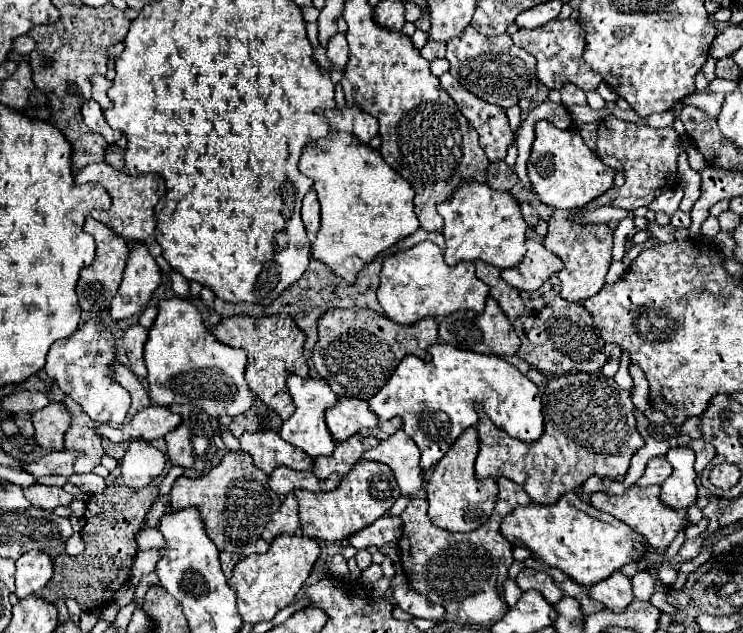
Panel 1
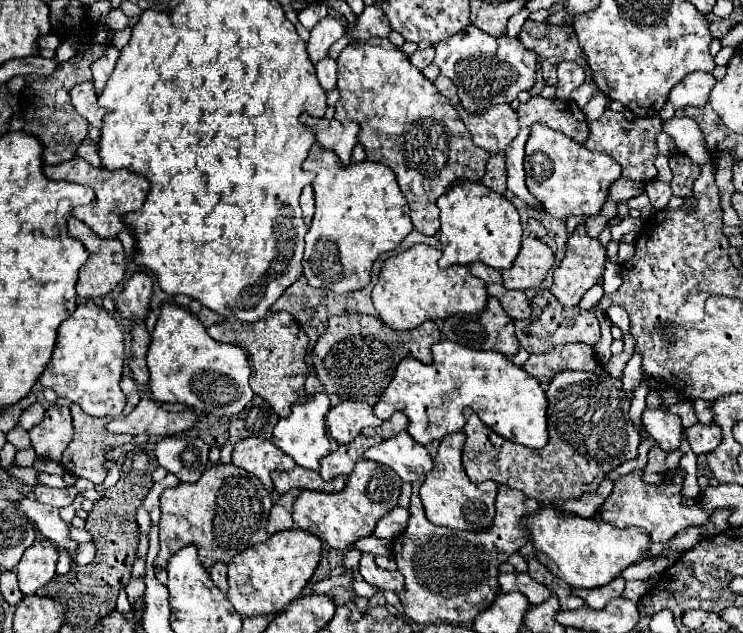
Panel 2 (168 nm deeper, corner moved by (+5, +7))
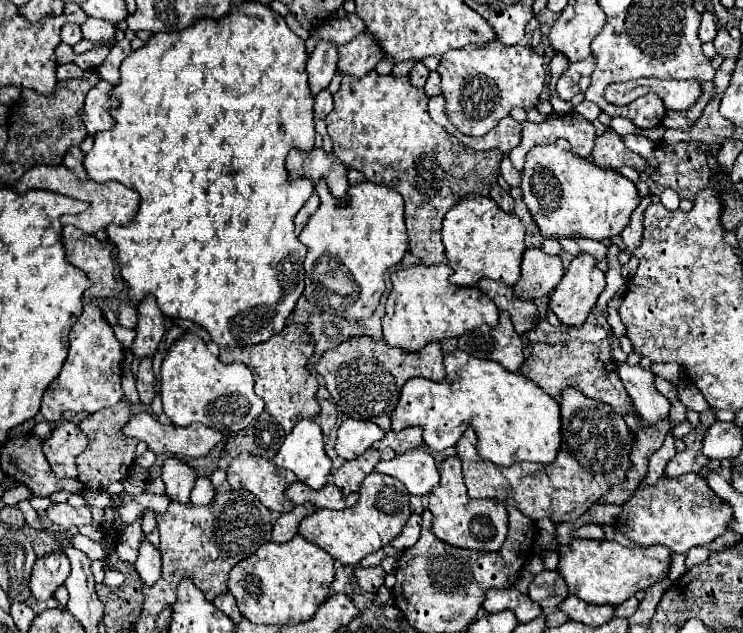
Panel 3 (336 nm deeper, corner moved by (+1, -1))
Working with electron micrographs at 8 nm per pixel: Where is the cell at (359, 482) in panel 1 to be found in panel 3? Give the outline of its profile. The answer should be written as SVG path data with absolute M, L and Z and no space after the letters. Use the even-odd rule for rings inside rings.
M373 471L365 477L359 491L359 501L355 507L343 511L317 509L313 515L303 519L299 525L299 535L317 547L325 549L335 561L343 565L357 565L363 557L389 545L403 529L411 515L407 489L395 479Z

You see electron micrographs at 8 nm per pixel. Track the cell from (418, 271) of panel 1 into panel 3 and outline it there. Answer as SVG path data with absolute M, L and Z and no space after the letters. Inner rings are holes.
M413 265L391 273L393 289L385 303L383 339L389 347L421 351L427 343L461 337L481 325L497 325L499 309L473 287L455 287L449 283L449 265Z

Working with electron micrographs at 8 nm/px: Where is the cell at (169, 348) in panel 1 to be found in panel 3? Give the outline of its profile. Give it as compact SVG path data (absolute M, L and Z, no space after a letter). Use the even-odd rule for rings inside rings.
M183 335L167 351L161 367L163 413L179 427L203 423L225 435L247 427L265 407L253 391L253 373L243 363L221 363L197 335Z

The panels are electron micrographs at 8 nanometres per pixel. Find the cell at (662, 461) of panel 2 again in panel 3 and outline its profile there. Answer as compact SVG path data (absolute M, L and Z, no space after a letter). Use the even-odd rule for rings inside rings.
M701 424L685 435L685 439L683 439L685 449L679 451L667 463L667 469L665 469L667 477L679 477L679 475L685 475L685 473L699 473L709 463L709 459L701 453L702 440L707 428L707 426Z

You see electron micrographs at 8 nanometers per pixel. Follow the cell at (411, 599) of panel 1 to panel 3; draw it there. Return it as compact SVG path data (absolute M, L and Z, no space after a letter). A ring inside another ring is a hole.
M357 565L355 567L355 579L357 579L357 585L367 591L367 593L375 593L381 585L383 585L383 579L385 579L385 571L383 567L361 567Z

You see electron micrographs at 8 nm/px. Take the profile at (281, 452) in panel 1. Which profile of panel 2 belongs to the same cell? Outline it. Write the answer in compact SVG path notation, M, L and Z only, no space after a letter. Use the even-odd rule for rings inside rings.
M247 437L243 441L237 441L231 461L237 467L243 467L245 471L259 477L269 491L273 489L273 483L271 483L273 469L287 471L297 465L287 453L283 453L271 441L259 439L259 437Z

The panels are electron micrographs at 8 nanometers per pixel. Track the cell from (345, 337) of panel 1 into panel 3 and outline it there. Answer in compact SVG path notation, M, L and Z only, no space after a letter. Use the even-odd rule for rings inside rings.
M351 337L325 351L325 355L315 363L315 371L325 379L335 405L347 417L367 419L383 431L391 431L391 415L399 403L401 385L405 385L407 379L425 377L437 383L445 379L443 351L439 343L429 343L423 351L409 353L387 347L383 339L373 337Z

